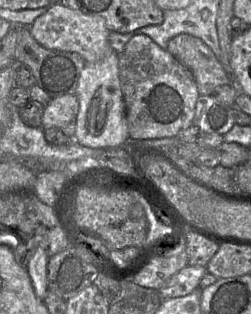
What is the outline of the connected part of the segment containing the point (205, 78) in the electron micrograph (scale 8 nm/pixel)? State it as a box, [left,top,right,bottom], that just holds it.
[166,34,232,96]

